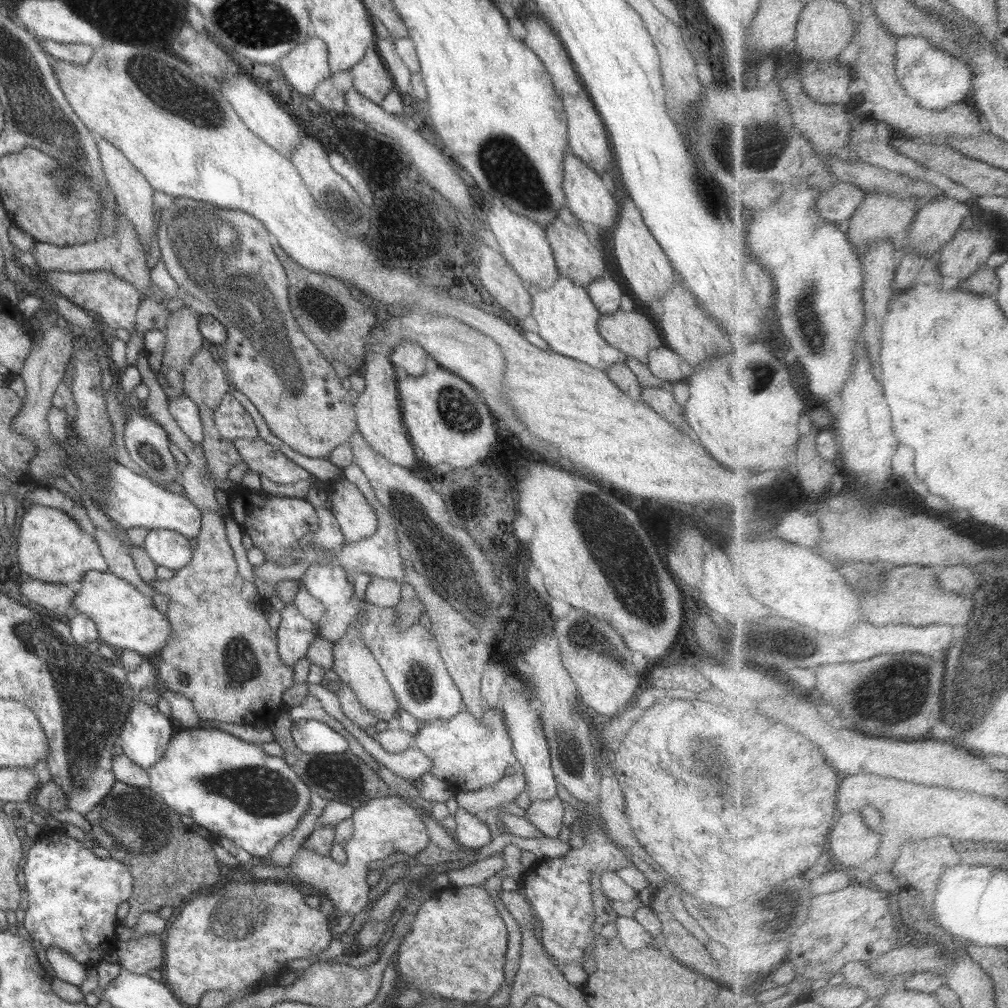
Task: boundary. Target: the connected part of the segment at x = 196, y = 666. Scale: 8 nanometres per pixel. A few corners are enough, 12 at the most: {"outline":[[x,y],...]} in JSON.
{"outline":[[203,511],[170,580],[158,679],[201,719],[267,727],[294,669]]}

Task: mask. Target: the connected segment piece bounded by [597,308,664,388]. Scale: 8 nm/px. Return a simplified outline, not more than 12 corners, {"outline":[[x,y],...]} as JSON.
{"outline":[[640,312],[601,314],[597,329],[642,388],[651,374],[648,351],[663,346],[655,321]]}

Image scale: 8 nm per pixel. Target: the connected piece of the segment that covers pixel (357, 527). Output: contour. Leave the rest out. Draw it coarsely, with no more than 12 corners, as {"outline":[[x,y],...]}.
{"outline":[[348,479],[331,482],[330,509],[344,543],[378,528],[372,506]]}

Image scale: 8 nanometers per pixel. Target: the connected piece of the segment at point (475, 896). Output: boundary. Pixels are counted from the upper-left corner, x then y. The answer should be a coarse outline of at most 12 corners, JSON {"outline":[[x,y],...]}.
{"outline":[[483,887],[435,890],[396,958],[460,1004],[506,976],[508,930]]}

